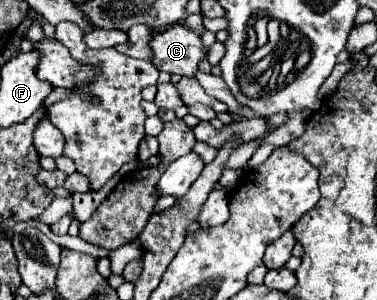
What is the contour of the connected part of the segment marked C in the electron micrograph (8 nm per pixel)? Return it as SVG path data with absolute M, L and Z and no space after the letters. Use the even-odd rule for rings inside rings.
M185 24L169 26L151 40L153 64L159 70L179 76L193 76L199 70L199 62L207 58L207 48L201 36Z

